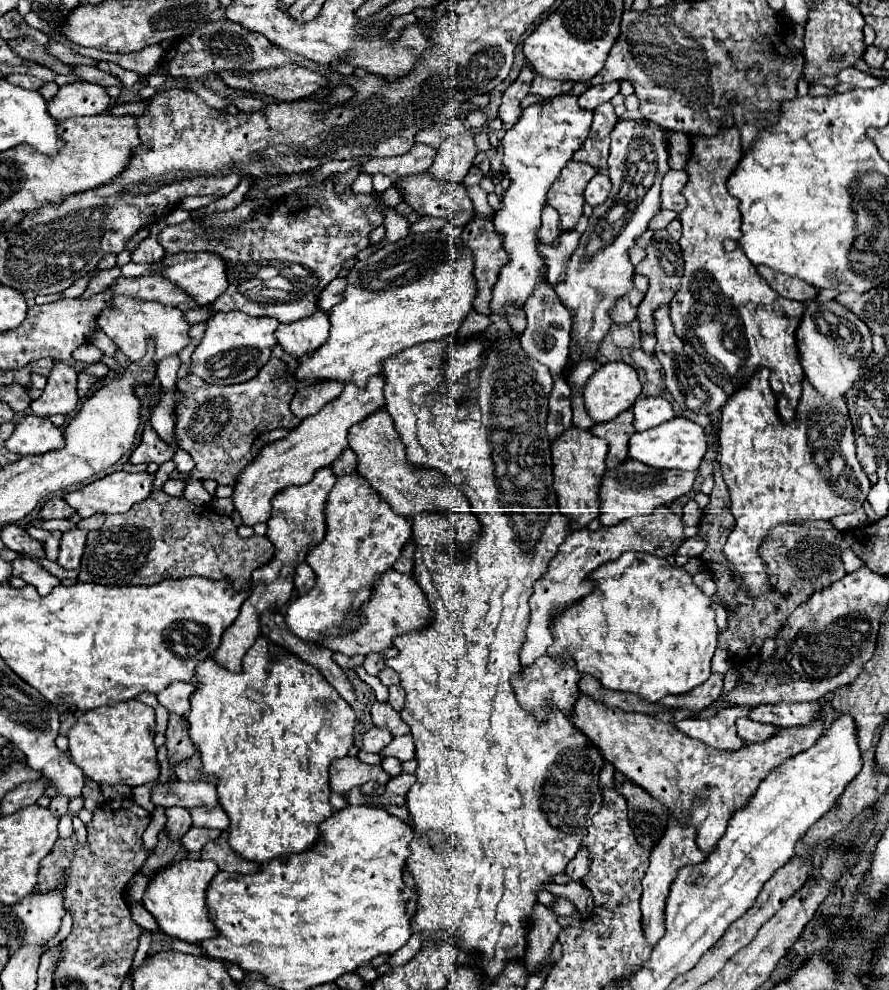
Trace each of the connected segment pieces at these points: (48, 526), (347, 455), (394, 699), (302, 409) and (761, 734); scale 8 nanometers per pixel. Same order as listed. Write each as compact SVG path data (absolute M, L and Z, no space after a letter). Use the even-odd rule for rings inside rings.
M35 519L32 520L27 526L28 527L35 526L46 529L48 531L61 531L61 532L65 532L78 527L77 524L73 523L69 519L63 519L63 520L53 519L47 521Z
M347 447L347 451L343 451L343 455L341 455L339 459L335 459L333 471L335 471L337 477L341 477L341 475L345 475L345 473L355 473L355 469L357 469L355 453L353 453L353 449Z
M401 685L389 687L389 703L391 703L397 711L403 709L403 699L405 699L405 691L403 691Z
M327 381L327 383L315 383L305 389L295 391L295 397L291 401L291 413L299 419L307 419L315 413L319 413L327 403L335 401L343 391L343 383Z
M745 717L737 719L737 735L741 739L747 739L747 741L765 741L765 739L769 739L773 735L773 731L777 731L777 727L773 727L773 725L755 723L755 721L745 719Z

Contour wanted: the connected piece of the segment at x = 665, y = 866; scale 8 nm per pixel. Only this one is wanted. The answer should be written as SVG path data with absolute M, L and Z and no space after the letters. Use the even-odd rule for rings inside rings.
M671 815L671 823L667 823L667 835L663 835L663 839L659 839L659 845L655 845L655 851L651 851L651 865L643 877L643 895L641 895L641 913L643 913L643 929L645 929L645 937L651 945L655 945L659 941L659 937L665 933L665 899L669 895L669 887L675 879L675 875L679 873L681 867L691 865L691 863L701 863L707 859L709 853L699 851L697 847L697 839L695 839L695 827L687 827L683 823L679 823L673 815Z

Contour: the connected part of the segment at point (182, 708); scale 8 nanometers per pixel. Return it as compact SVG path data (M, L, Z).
M171 683L165 687L165 691L161 691L157 697L161 701L161 705L165 705L171 713L179 713L179 715L187 715L189 713L189 697L193 693L193 685L191 683Z

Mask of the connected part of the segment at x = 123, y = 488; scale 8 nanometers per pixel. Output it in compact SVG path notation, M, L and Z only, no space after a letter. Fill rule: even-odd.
M117 471L111 473L99 481L93 481L73 493L65 493L63 499L81 515L81 517L91 517L95 513L127 513L131 509L131 505L141 503L143 499L147 499L151 495L151 483L153 483L153 475L145 473L127 473L127 471Z

